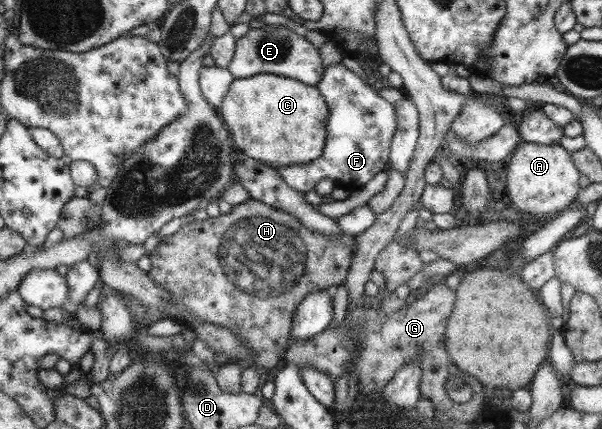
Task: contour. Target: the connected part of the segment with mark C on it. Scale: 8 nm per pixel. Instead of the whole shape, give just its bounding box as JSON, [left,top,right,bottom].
[218,72,329,168]

